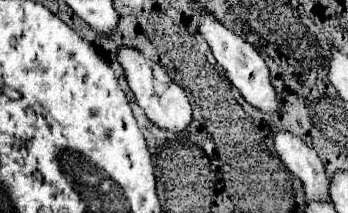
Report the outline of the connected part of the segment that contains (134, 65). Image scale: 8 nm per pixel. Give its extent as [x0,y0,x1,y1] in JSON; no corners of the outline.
[117,46,191,132]

